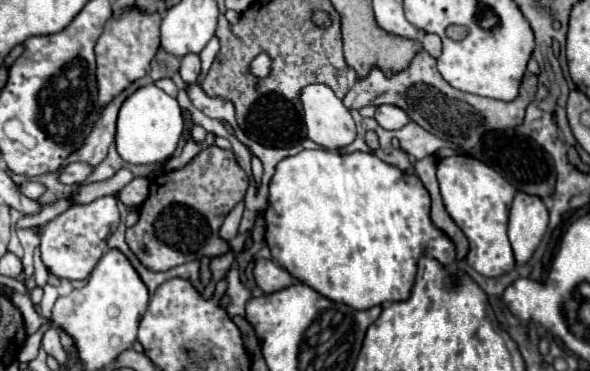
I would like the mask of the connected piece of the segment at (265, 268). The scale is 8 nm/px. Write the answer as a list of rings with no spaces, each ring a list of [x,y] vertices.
[[[267,259],[257,261],[253,275],[255,275],[255,283],[263,289],[263,293],[275,293],[275,291],[287,289],[295,283],[295,279],[291,277],[291,273],[287,269],[283,269],[275,261],[267,261]]]

